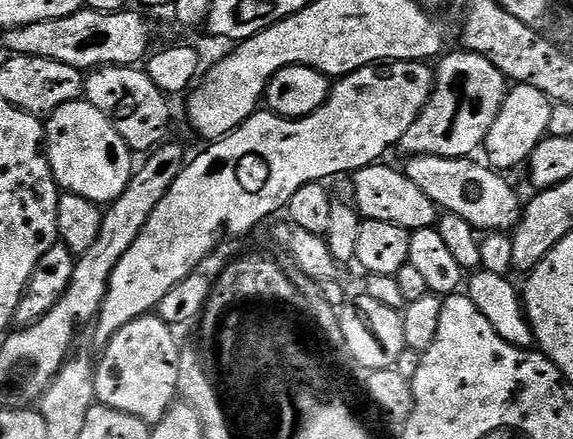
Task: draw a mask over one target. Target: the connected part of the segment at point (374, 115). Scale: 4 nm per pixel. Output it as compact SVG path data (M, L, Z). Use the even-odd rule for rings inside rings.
M425 61L365 66L337 79L331 85L330 95L323 106L307 118L282 118L269 109L259 109L237 130L209 143L205 147L207 150L196 155L191 162L189 159L176 176L172 188L168 188L164 200L160 200L152 216L148 216L148 224L144 224L140 236L136 236L136 244L124 252L120 264L116 264L112 272L108 292L92 326L99 347L106 347L110 338L132 324L132 320L157 311L160 300L164 300L164 296L168 296L180 280L195 273L196 268L201 267L198 265L213 252L221 230L230 234L246 234L256 229L265 218L281 210L283 213L289 207L292 196L296 196L304 184L325 183L326 178L334 178L337 174L350 176L355 170L381 163L385 159L382 157L401 143L404 132L412 128L430 99L434 90L434 70L426 66L429 65Z

